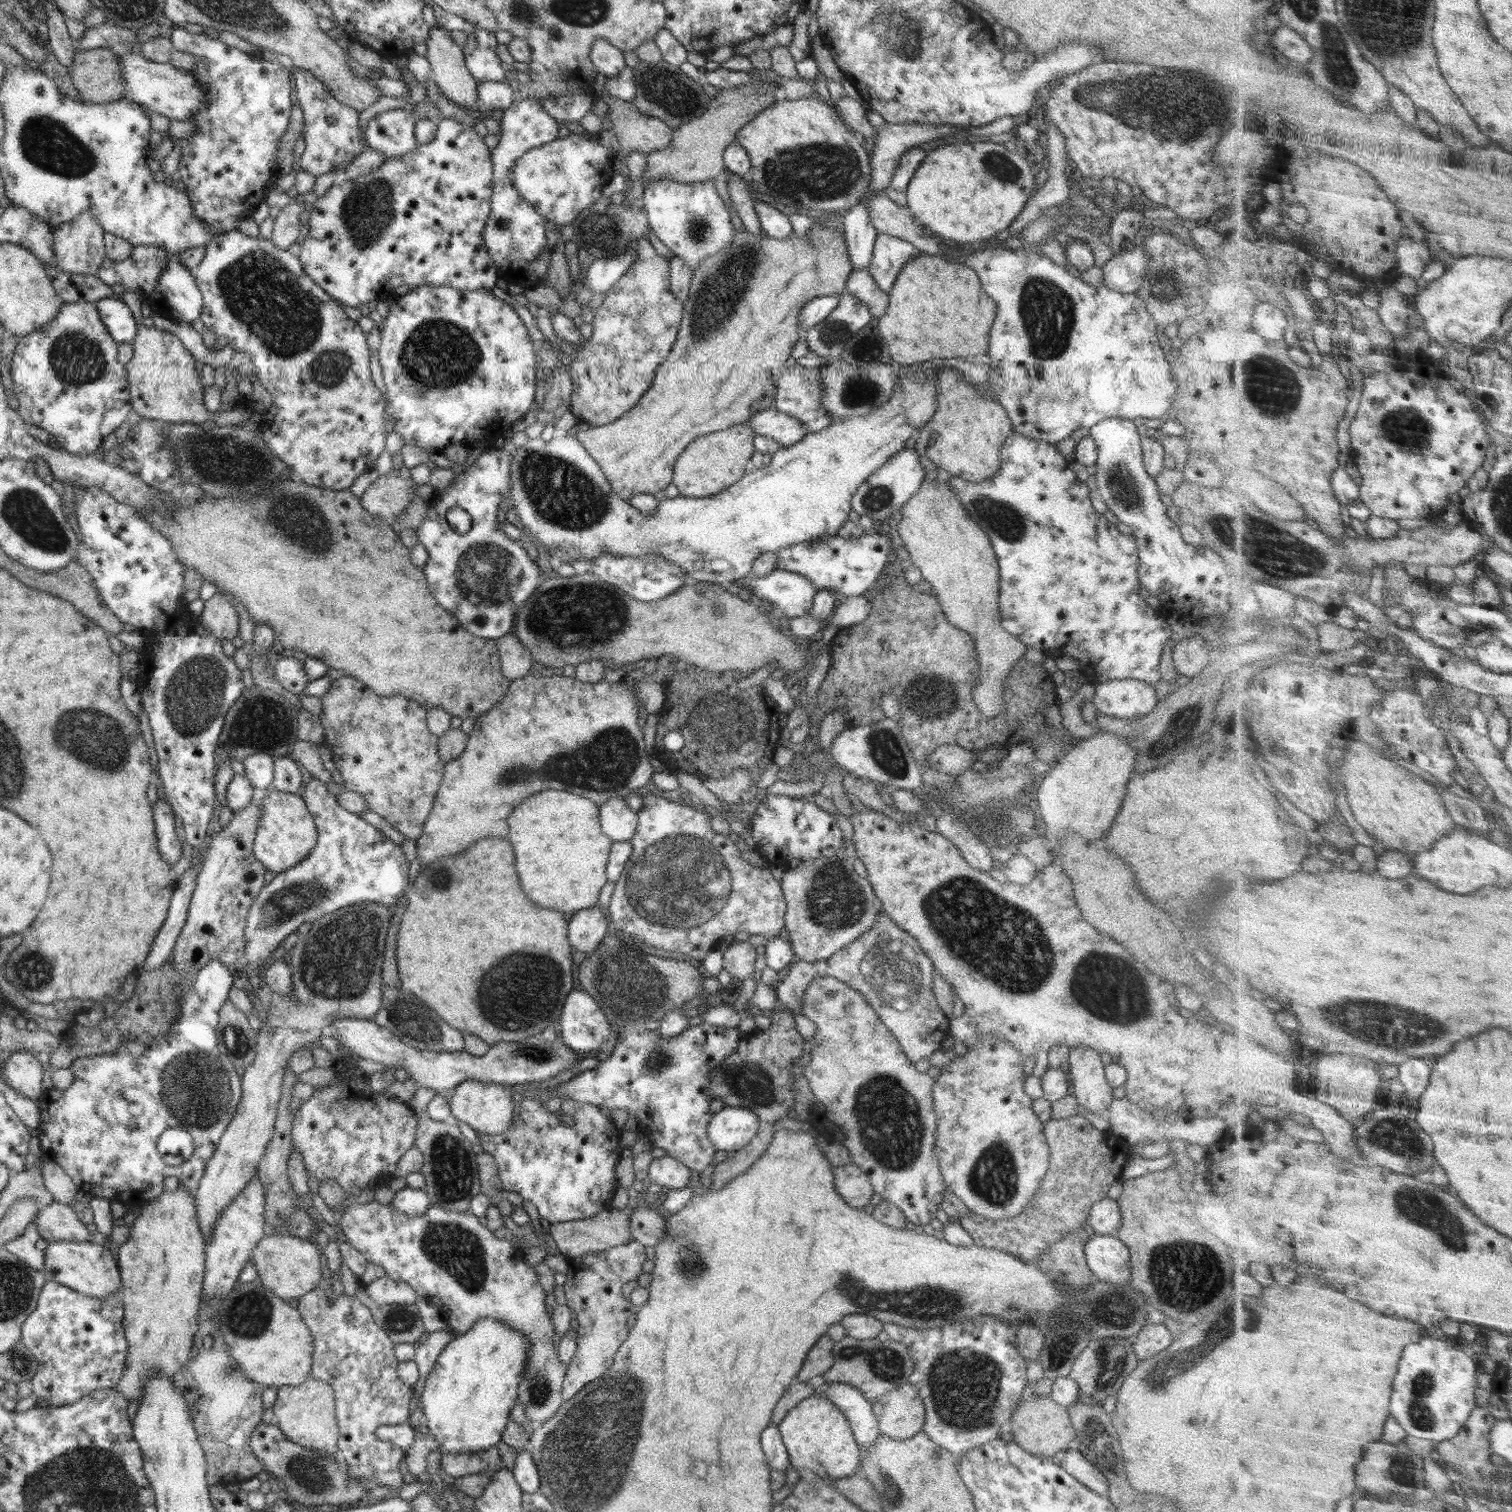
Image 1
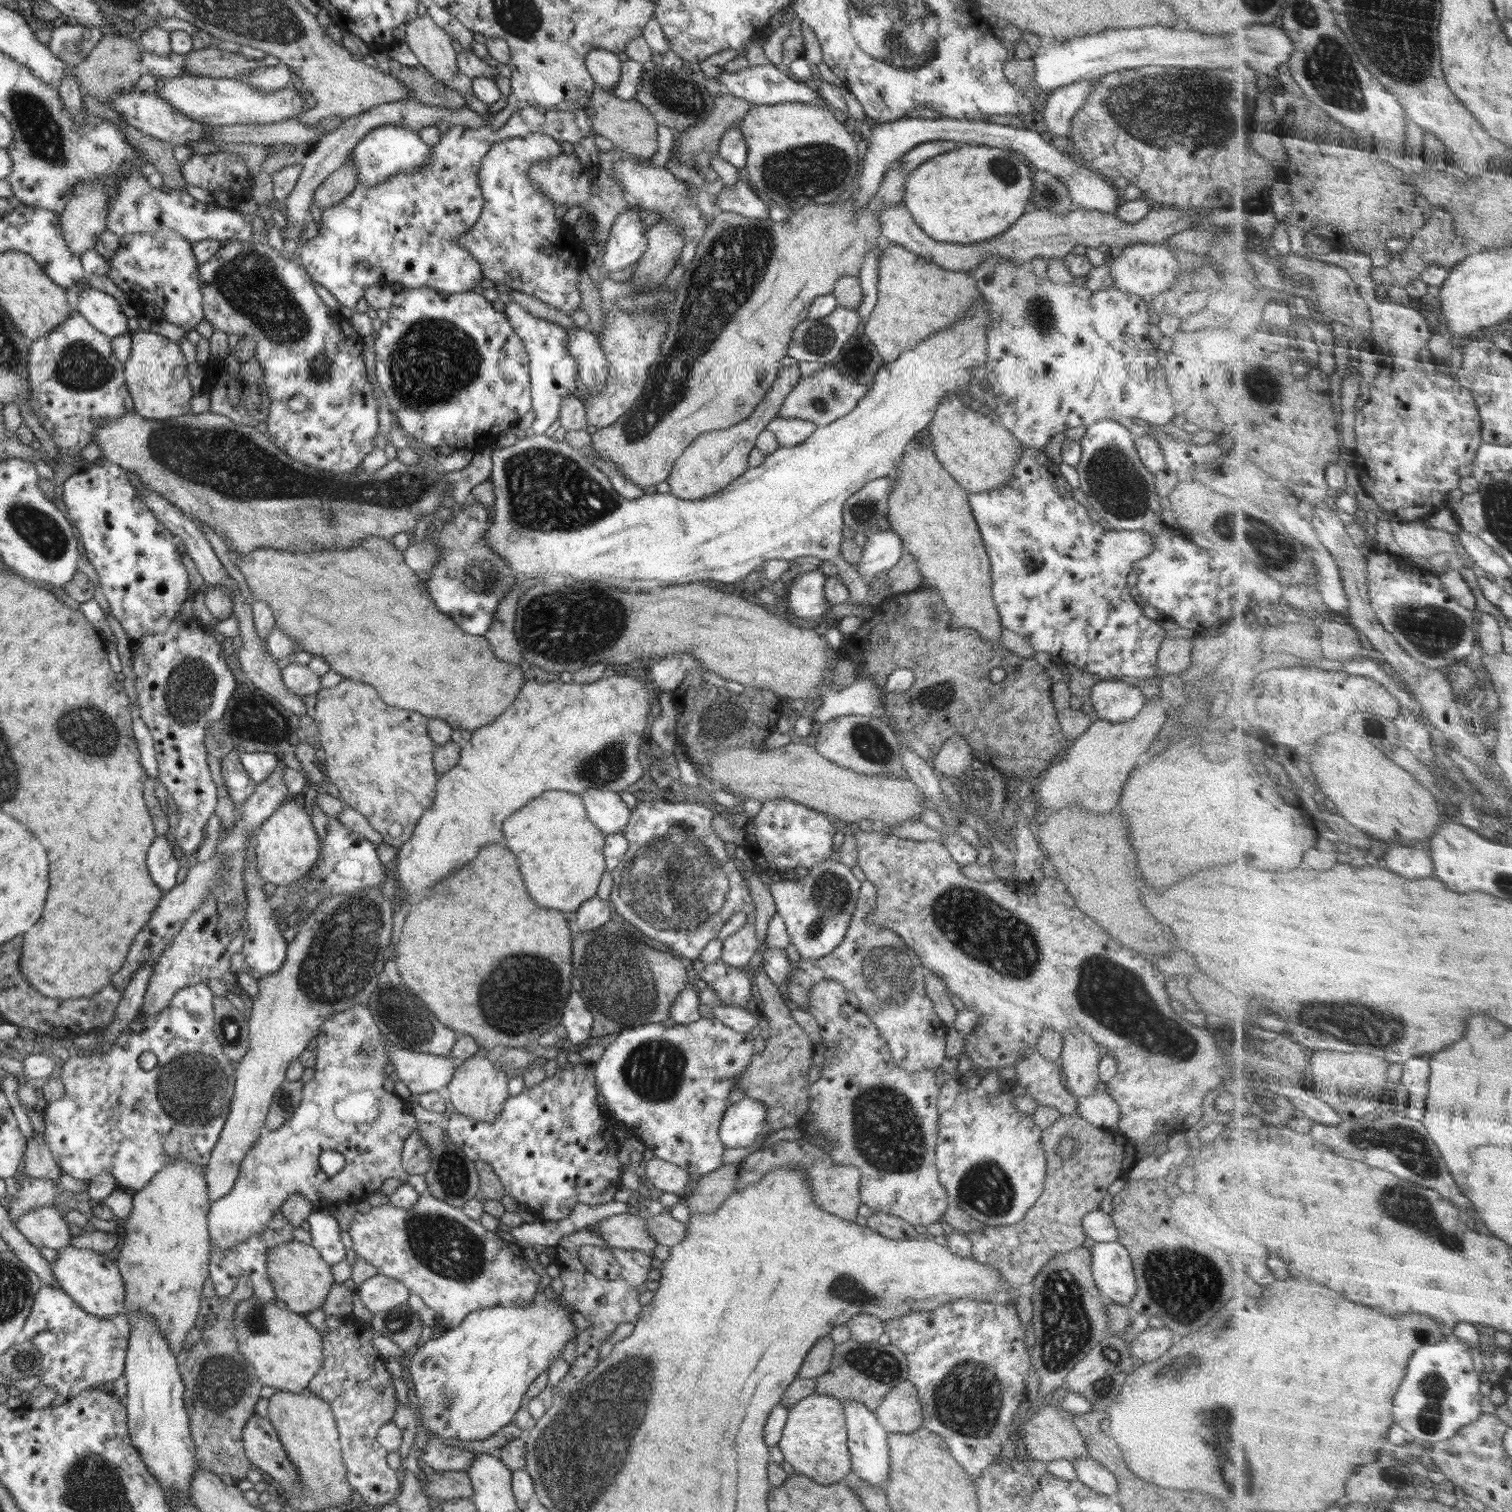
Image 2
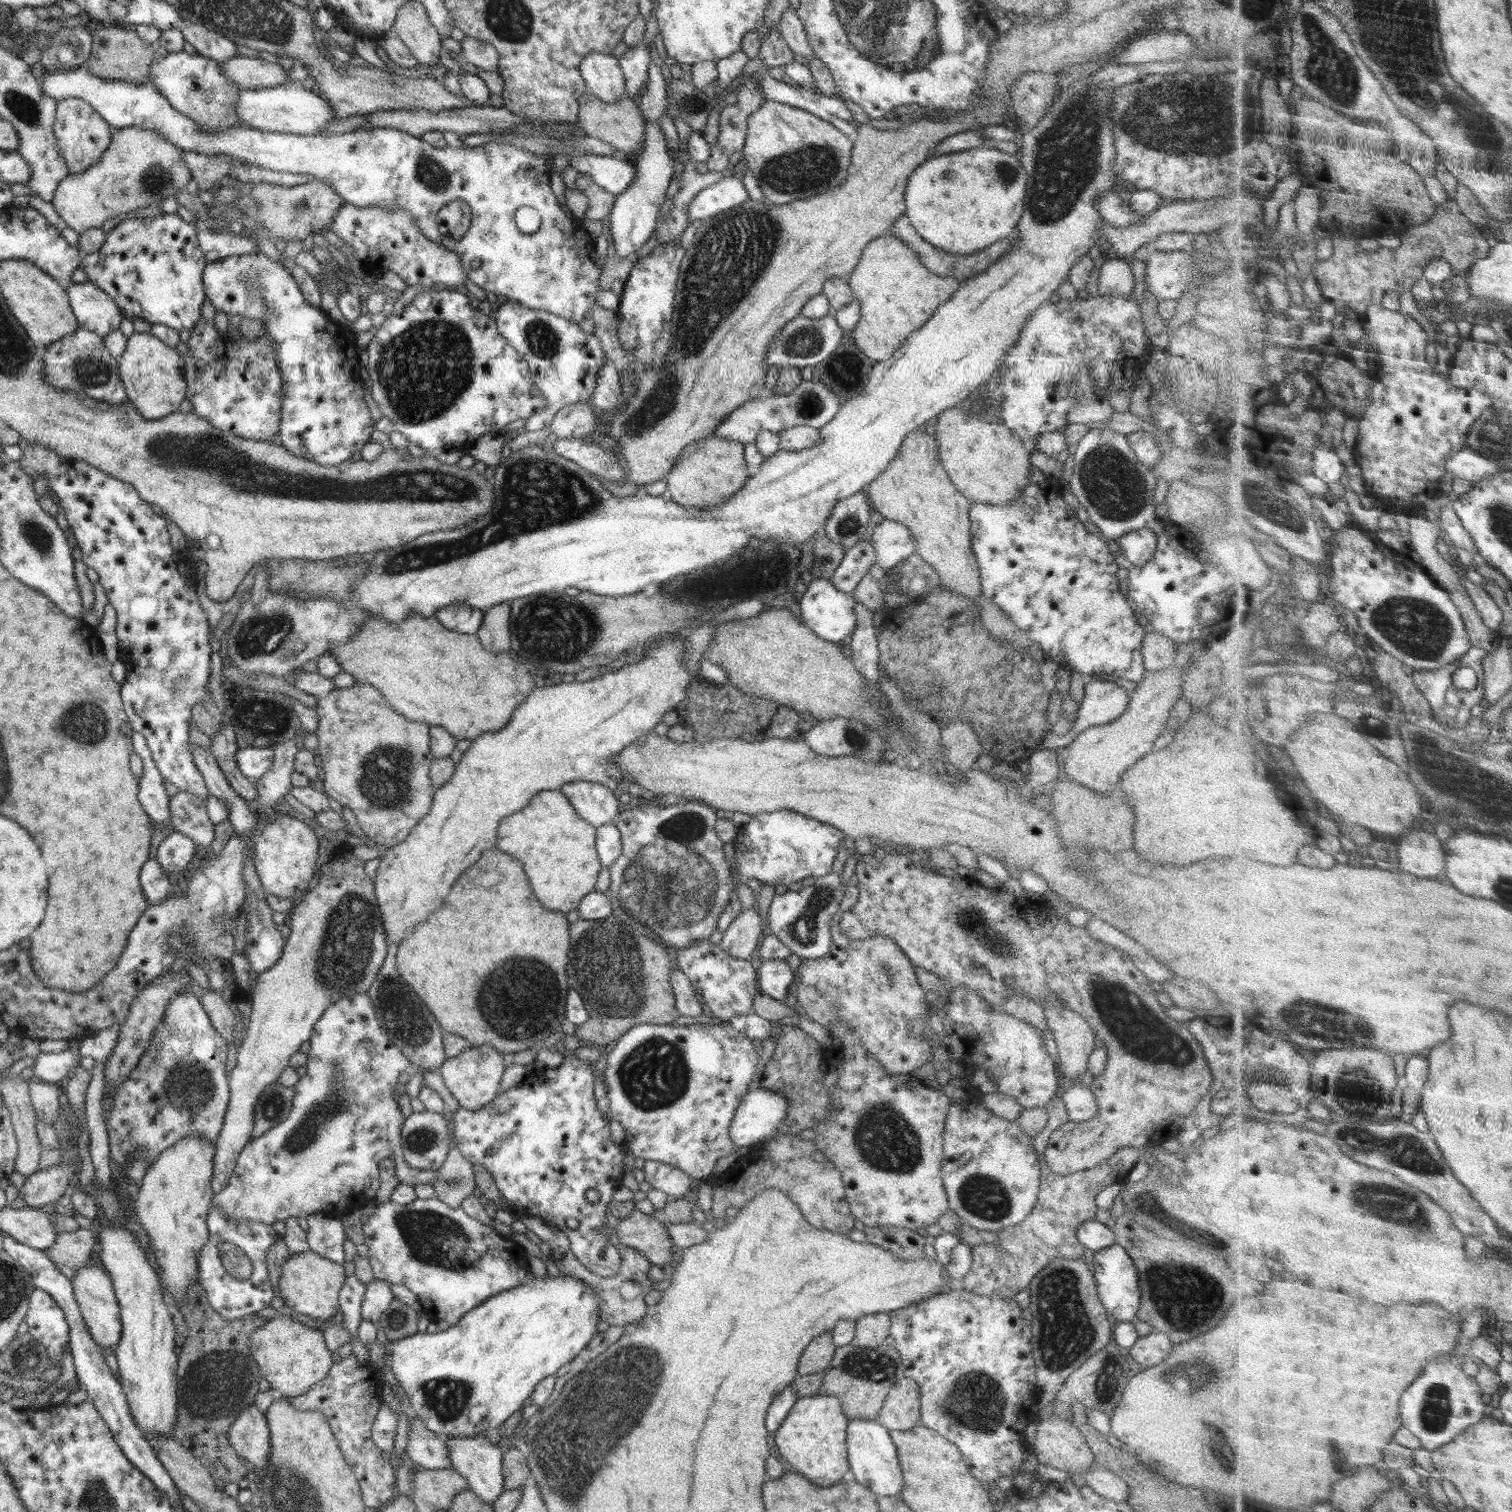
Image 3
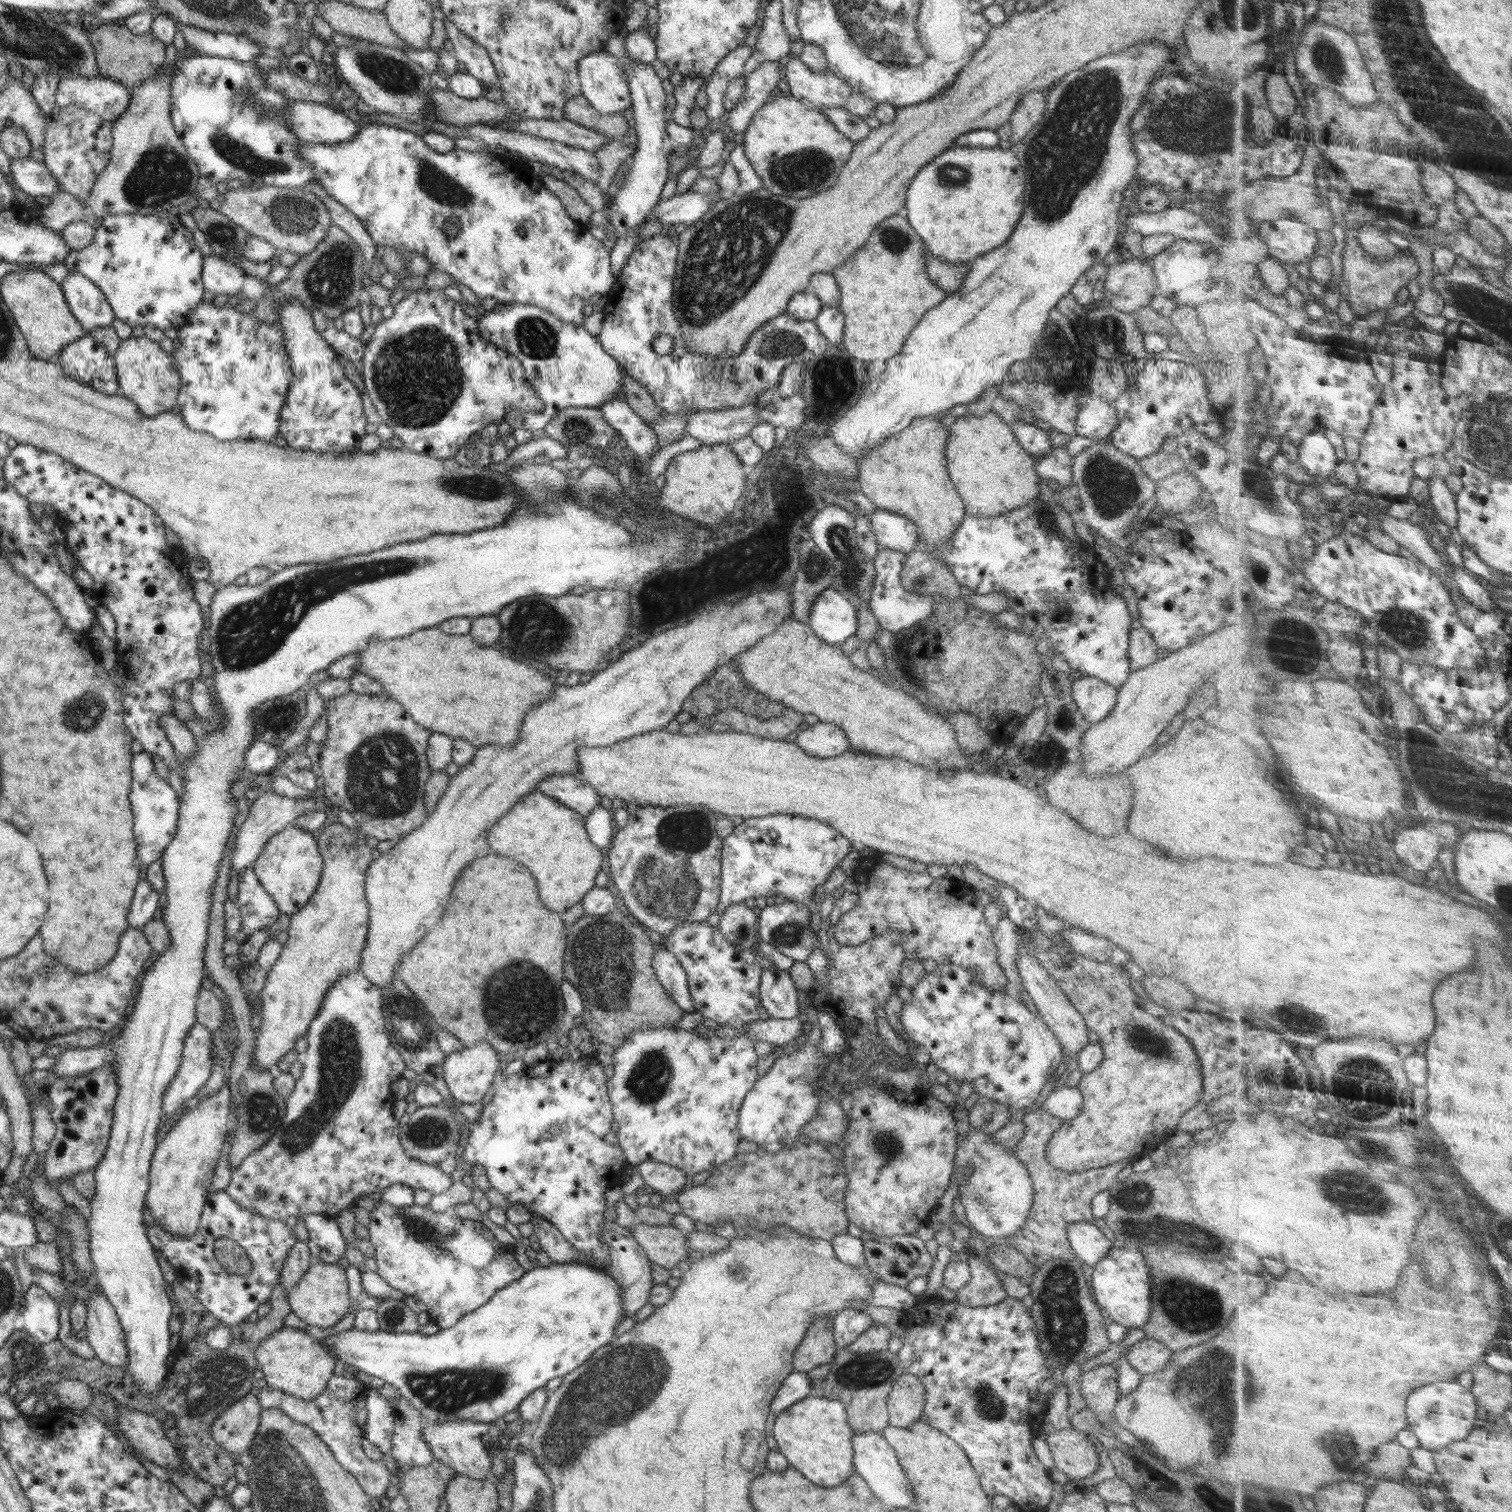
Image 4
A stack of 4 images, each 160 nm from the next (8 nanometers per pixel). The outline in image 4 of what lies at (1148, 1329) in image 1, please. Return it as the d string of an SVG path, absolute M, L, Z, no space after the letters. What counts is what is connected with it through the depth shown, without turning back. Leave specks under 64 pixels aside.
M1147 1337L1133 1344L1125 1358L1134 1370L1144 1374L1162 1370L1172 1358L1172 1350L1164 1343Z

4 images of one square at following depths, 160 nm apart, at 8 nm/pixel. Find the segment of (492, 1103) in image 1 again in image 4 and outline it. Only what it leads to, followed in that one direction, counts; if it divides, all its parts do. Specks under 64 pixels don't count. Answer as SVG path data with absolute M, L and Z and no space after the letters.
M480 1041L472 1047L463 1047L458 1052L445 1055L443 1077L451 1096L460 1104L483 1104L491 1094L491 1084L498 1072L503 1069L505 1059L486 1041Z

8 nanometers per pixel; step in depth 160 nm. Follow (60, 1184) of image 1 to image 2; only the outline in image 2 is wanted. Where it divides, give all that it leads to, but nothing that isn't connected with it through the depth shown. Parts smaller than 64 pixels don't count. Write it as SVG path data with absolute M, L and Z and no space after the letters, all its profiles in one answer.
M34 1135L33 1138L27 1140L27 1148L25 1151L26 1160L24 1160L23 1175L27 1177L44 1178L44 1180L52 1180L58 1186L59 1192L64 1192L64 1188L60 1185L60 1167L54 1160L48 1146L44 1144L42 1135Z

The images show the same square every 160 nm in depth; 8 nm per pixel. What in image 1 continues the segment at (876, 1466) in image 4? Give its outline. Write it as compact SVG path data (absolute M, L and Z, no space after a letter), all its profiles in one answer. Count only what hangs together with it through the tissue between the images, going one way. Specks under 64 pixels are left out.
M826 1382L822 1389L822 1396L830 1399L845 1414L862 1452L867 1446L875 1444L880 1435L878 1419L864 1394L848 1383Z

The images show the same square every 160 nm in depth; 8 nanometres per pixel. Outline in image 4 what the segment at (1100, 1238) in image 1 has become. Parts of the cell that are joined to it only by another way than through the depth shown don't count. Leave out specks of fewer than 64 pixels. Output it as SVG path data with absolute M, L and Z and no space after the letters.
M1116 1244L1093 1266L1090 1286L1097 1304L1104 1310L1109 1321L1126 1329L1143 1328L1151 1315L1151 1270L1144 1256L1136 1248L1120 1248Z

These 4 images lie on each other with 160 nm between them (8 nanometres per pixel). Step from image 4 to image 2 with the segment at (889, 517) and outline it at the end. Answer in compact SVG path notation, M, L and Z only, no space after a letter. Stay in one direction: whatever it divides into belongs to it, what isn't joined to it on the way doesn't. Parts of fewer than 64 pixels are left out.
M878 530L868 535L867 543L859 562L853 569L868 583L878 572L890 570L905 552L902 539L892 530Z

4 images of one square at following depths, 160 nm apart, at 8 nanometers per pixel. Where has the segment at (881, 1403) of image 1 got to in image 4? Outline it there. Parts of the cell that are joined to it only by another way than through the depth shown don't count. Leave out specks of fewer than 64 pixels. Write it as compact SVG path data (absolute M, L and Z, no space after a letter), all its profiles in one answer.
M906 1372L901 1374L893 1382L888 1398L890 1425L908 1428L920 1420L925 1407L925 1388L916 1375Z

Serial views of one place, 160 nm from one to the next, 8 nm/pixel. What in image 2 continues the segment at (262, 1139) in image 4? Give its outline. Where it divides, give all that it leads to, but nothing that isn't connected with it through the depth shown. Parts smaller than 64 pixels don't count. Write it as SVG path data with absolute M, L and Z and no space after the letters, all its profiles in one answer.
M284 1081L280 1084L268 1109L265 1131L272 1132L281 1128L292 1117L300 1104L302 1089L302 1081Z

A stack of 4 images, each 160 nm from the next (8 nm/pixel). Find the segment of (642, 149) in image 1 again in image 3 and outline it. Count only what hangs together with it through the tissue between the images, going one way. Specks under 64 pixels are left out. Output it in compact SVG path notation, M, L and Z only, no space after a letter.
M586 92L578 99L578 106L576 123L586 135L610 143L617 148L620 155L625 156L630 152L640 153L645 139L646 118L632 98L623 95L616 102L602 102L597 96Z

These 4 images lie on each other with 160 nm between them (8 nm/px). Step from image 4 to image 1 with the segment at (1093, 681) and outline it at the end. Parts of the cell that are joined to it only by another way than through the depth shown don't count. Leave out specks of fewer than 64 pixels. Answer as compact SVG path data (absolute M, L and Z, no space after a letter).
M1134 679L1097 683L1091 702L1099 715L1114 717L1117 722L1144 717L1158 704L1154 686Z

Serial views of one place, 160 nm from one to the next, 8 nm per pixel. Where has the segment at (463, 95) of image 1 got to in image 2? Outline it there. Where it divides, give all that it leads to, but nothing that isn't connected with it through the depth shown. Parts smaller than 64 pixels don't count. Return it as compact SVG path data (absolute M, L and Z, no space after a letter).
M428 13L418 15L405 26L405 42L417 56L419 64L425 66L439 81L448 82L458 74L457 53L450 43L451 36L440 25L435 24Z

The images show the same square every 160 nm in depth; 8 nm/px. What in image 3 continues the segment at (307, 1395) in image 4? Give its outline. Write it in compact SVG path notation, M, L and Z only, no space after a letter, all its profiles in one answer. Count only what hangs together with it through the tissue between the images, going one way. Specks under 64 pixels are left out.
M278 1315L269 1319L264 1326L257 1328L249 1338L249 1349L259 1366L261 1378L270 1382L271 1388L280 1390L284 1397L295 1397L308 1392L316 1383L326 1378L333 1365L331 1350L326 1346L322 1331L308 1327L289 1315Z

